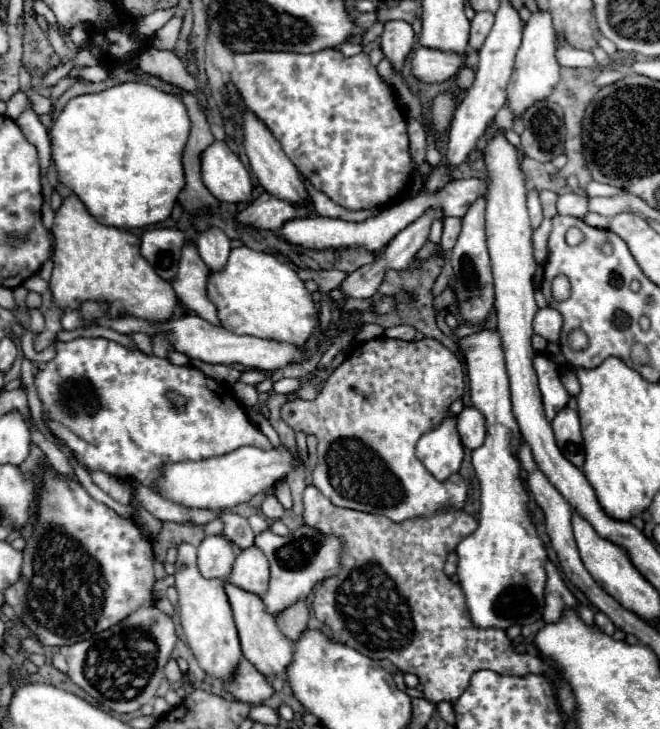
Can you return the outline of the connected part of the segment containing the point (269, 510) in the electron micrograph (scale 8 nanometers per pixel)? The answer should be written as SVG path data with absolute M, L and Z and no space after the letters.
M270 493L266 499L264 499L264 503L262 503L262 513L266 515L266 517L270 517L270 519L282 519L284 517L284 513L286 513L286 509L280 505L280 501L274 497L274 493Z

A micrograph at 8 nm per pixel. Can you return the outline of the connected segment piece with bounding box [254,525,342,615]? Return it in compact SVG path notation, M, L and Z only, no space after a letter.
M308 525L298 527L286 537L280 537L266 529L260 537L254 541L256 547L264 551L264 555L270 561L270 587L266 591L266 609L276 615L282 609L290 607L298 599L306 597L312 587L326 577L334 577L338 573L340 557L342 557L342 539L340 537L330 537L324 533L318 533L318 529L310 529Z

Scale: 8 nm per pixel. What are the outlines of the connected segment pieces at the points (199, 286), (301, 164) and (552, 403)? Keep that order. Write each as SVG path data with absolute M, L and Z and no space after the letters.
M186 239L182 245L182 255L178 263L178 277L172 283L178 299L192 311L196 311L202 319L210 321L212 325L220 325L216 317L216 307L206 295L206 281L208 269L206 263L200 259L196 243Z
M322 49L318 53L244 53L234 55L236 69L232 83L244 99L244 107L256 113L272 135L282 143L284 153L304 173L310 183L326 193L332 201L346 209L372 209L395 204L410 187L412 159L408 155L408 133L402 107L396 103L394 91L386 85L376 67L370 65L366 53L344 57L336 49Z
M538 353L534 357L534 369L538 375L538 387L542 393L542 401L544 401L544 411L546 411L546 419L552 421L556 417L556 413L568 403L570 395L564 389L564 385L560 383L558 377L558 369L554 365L554 361L548 355Z

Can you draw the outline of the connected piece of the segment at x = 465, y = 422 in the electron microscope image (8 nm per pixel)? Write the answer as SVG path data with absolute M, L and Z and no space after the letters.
M464 407L462 413L458 415L458 433L468 449L476 449L482 445L486 437L486 425L484 417L476 407Z

